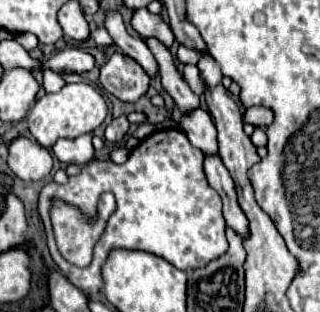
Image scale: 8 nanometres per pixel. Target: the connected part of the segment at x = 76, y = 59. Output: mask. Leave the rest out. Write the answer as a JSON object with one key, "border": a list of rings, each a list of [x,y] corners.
{"border":[[[75,46],[59,50],[45,62],[45,66],[49,66],[55,72],[75,72],[75,74],[89,72],[93,64],[95,64],[95,58],[89,52]]]}

